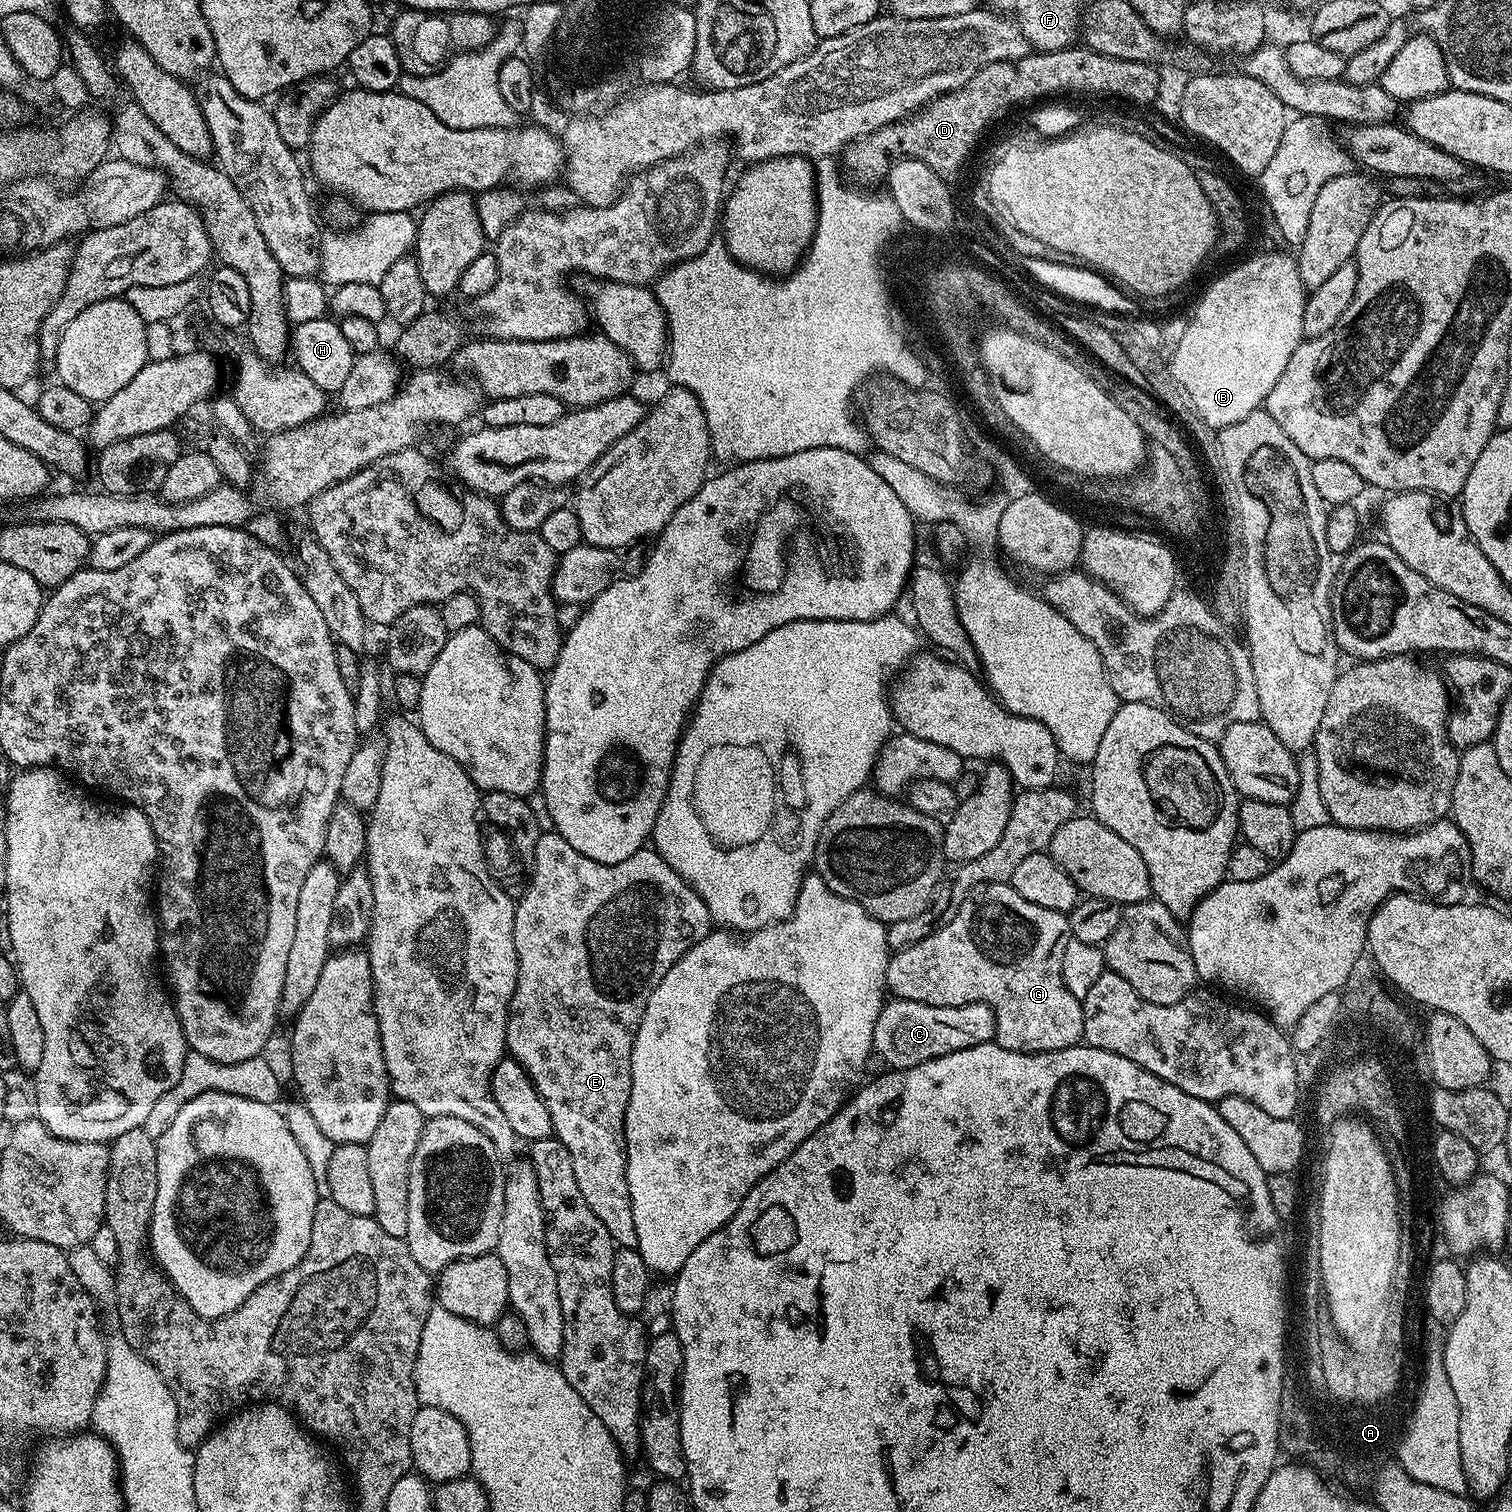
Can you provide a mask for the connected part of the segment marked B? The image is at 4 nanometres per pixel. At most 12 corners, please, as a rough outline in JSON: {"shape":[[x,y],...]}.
{"shape":[[1291,255],[1196,304],[1177,375],[1212,428],[1267,401],[1305,339]]}

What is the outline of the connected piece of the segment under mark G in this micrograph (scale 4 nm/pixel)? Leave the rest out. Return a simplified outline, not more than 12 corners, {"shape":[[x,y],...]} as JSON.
{"shape":[[981,884],[893,951],[886,988],[985,1004],[995,1043],[1084,1039],[1067,915]]}

